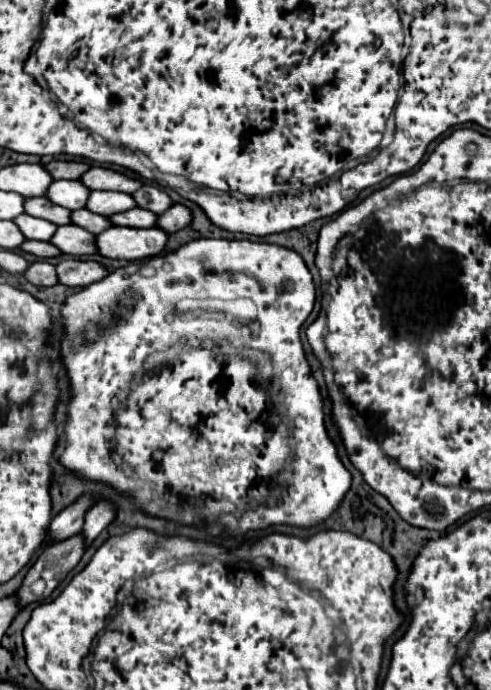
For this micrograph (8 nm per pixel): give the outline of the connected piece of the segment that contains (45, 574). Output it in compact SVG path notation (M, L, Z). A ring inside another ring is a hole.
M75 534L67 540L61 540L49 548L45 548L41 552L41 556L37 558L37 562L29 568L17 596L21 606L27 606L29 602L41 602L45 598L51 596L51 592L57 588L57 584L77 566L77 562L81 560L83 552L87 546L85 538L81 534ZM37 580L43 584L43 592L33 592L33 584L37 584Z

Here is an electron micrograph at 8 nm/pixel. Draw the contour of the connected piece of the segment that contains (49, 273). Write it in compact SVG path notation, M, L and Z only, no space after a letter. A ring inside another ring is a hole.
M45 260L35 262L35 264L33 264L31 268L27 268L23 274L25 274L25 278L27 278L29 282L33 282L33 284L37 284L37 286L55 286L55 284L59 282L55 266L53 266L51 262L45 262Z

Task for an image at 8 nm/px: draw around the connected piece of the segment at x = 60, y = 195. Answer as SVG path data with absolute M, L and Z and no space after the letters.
M55 180L45 196L63 208L79 210L85 208L89 194L91 190L81 180Z

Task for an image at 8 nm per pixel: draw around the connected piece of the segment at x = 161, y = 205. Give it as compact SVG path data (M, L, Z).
M145 184L143 188L139 188L133 198L137 200L137 206L139 208L147 208L155 214L163 214L171 204L173 200L169 198L169 194L157 186L151 186L151 184Z

